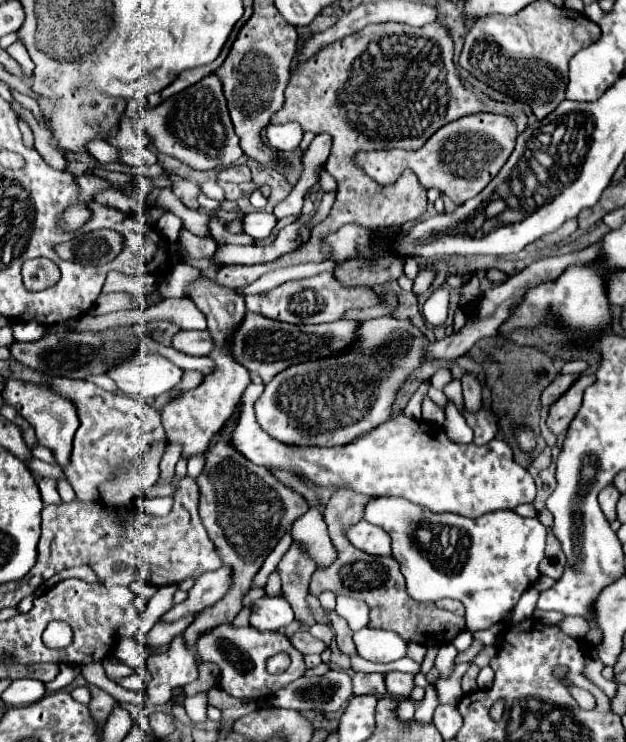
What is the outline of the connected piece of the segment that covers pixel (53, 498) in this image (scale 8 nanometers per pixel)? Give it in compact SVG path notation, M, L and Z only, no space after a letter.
M40 478L38 480L38 488L40 488L40 494L42 494L42 502L46 506L60 502L60 496L56 492L56 480L54 478Z

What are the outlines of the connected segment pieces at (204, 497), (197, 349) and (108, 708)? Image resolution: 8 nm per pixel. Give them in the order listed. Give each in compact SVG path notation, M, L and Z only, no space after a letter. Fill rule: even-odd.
M228 426L216 446L212 446L206 454L206 466L202 474L198 476L200 486L200 520L212 538L216 542L216 550L224 564L232 568L234 586L230 592L216 602L214 606L206 608L186 630L184 640L188 648L196 648L196 638L200 634L206 634L208 630L222 626L224 622L232 622L234 616L242 608L242 596L248 592L254 574L260 570L264 558L274 550L276 542L288 532L292 522L308 512L308 502L298 496L296 492L288 490L286 486L280 486L276 478L264 468L248 462L242 454L238 454L228 444L228 434L234 428ZM286 518L286 526L284 526Z
M182 330L174 336L174 348L188 356L210 356L214 342L208 330Z
M90 686L92 690L92 700L88 704L88 708L92 710L92 716L96 718L96 722L104 724L108 720L108 714L112 712L112 696L106 696L104 690L96 688L96 686Z

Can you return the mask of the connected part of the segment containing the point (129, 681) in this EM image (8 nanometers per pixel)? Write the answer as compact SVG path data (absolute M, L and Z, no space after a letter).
M132 672L130 676L126 676L126 678L120 678L120 682L118 682L122 688L128 688L128 690L134 690L134 692L144 692L144 688L146 688L146 684L142 682L142 678L136 674L136 672Z

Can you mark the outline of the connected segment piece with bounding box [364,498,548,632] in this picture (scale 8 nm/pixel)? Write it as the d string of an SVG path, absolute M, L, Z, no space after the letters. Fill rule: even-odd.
M372 498L364 510L364 520L384 528L392 538L392 558L400 564L410 598L418 602L436 602L438 598L460 600L468 610L466 630L470 632L490 628L500 622L500 618L518 604L522 592L528 590L540 576L538 564L544 558L544 540L548 530L544 530L538 518L522 518L512 510L464 518L450 512L432 514L428 508L416 506L404 498ZM420 522L428 522L432 526L452 526L470 534L469 557L458 574L444 574L436 570L428 558L424 558L420 546L416 546L416 538L412 538Z

